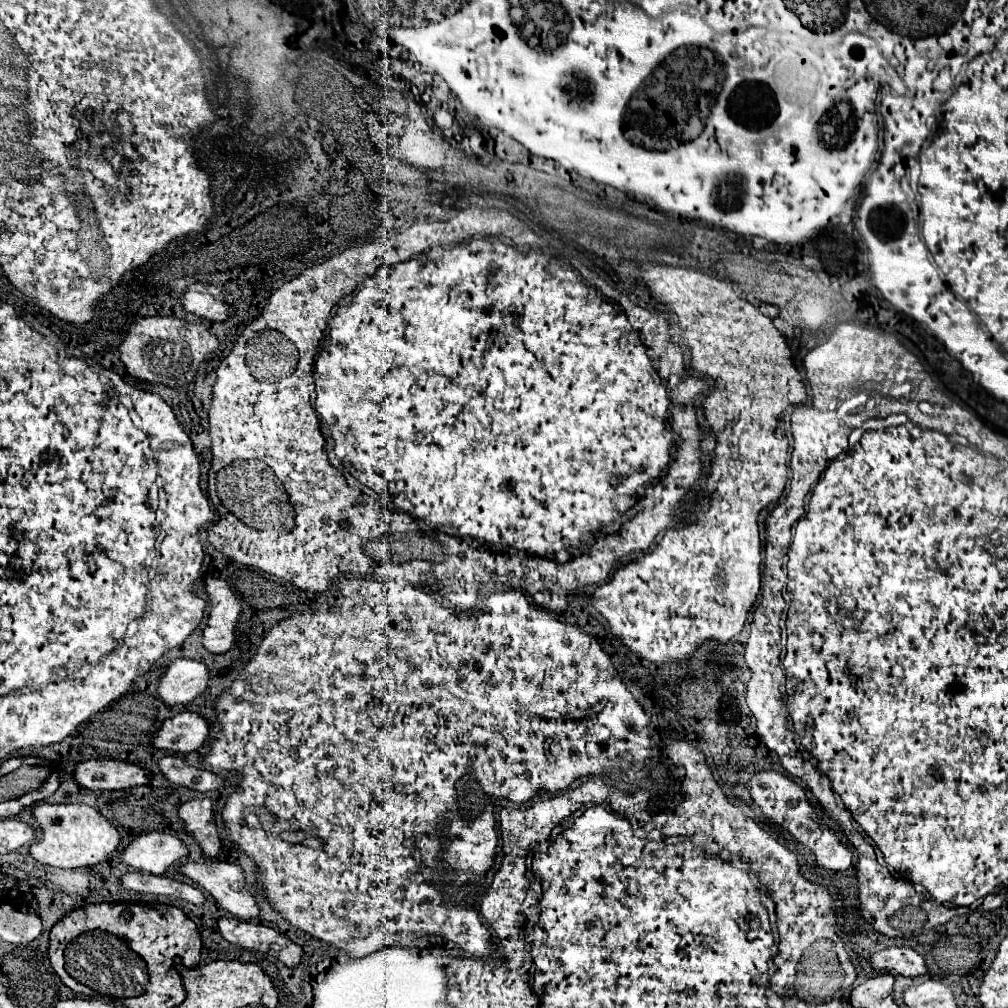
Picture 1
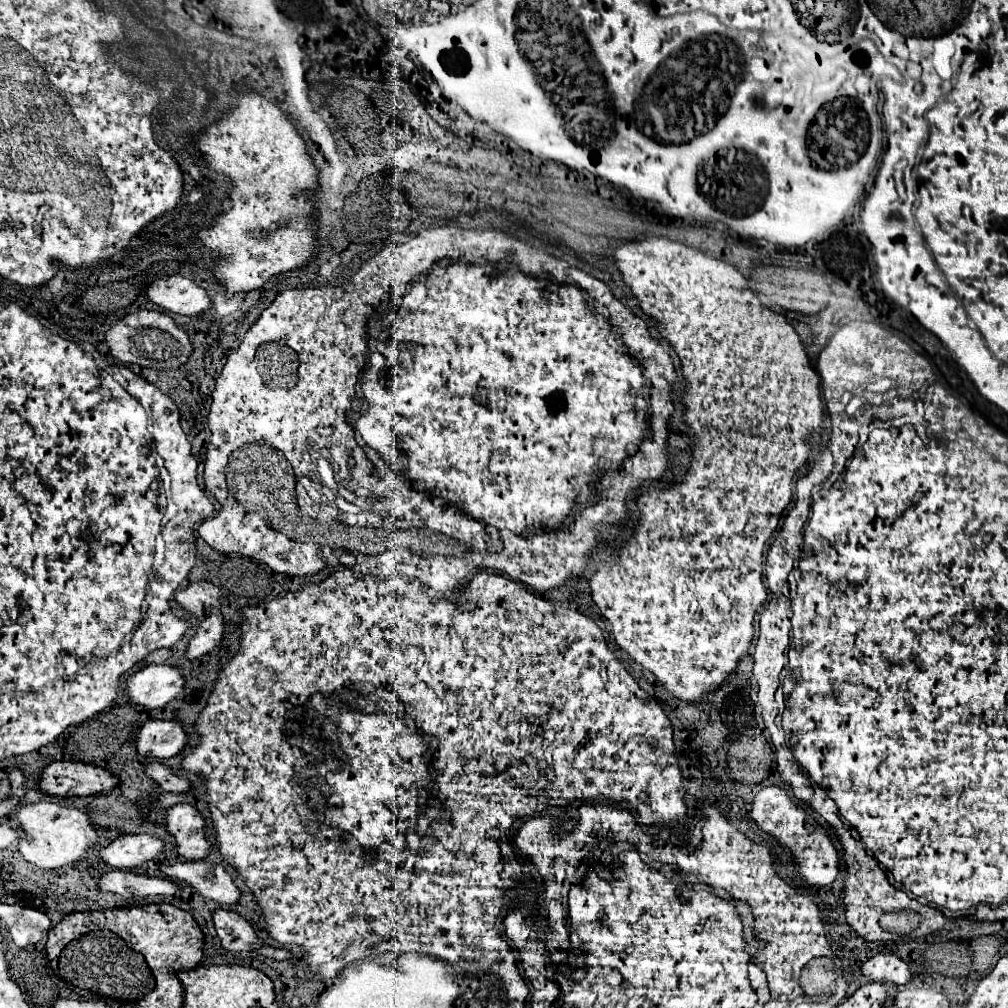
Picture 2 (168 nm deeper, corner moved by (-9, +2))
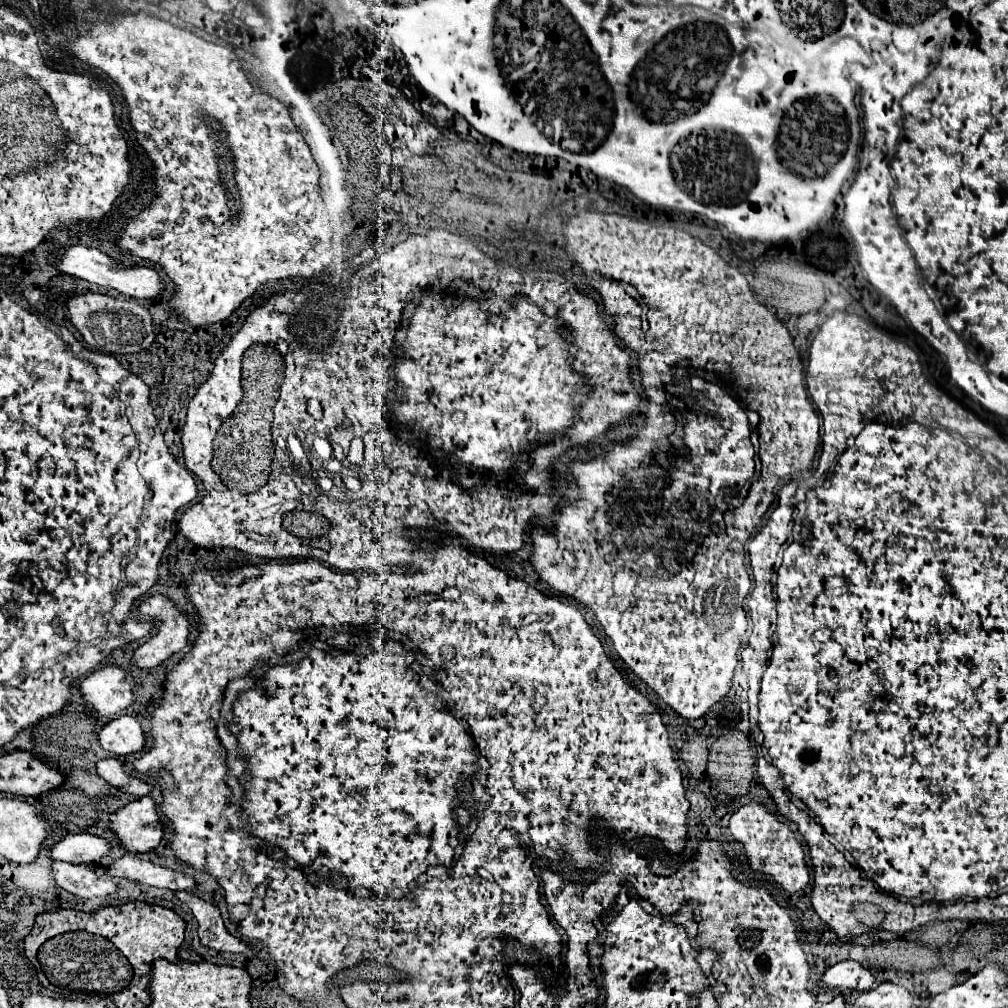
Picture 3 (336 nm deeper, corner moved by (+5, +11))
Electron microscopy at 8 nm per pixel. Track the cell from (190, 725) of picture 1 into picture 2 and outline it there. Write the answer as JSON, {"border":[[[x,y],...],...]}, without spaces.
{"border":[[[148,720],[136,734],[136,752],[148,758],[166,760],[176,756],[184,744],[186,734],[180,722],[164,722],[164,720]]]}

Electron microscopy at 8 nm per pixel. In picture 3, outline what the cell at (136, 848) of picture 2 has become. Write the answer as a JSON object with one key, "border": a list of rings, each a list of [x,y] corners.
{"border":[[[90,833],[66,835],[62,841],[52,845],[52,859],[90,865],[100,861],[104,855],[108,855],[110,849],[112,843],[98,835],[90,835]]]}

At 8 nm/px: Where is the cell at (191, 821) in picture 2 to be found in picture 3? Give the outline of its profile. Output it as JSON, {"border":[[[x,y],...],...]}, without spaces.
{"border":[[[148,795],[114,813],[108,827],[118,835],[122,845],[134,853],[156,849],[166,833],[158,807]]]}

